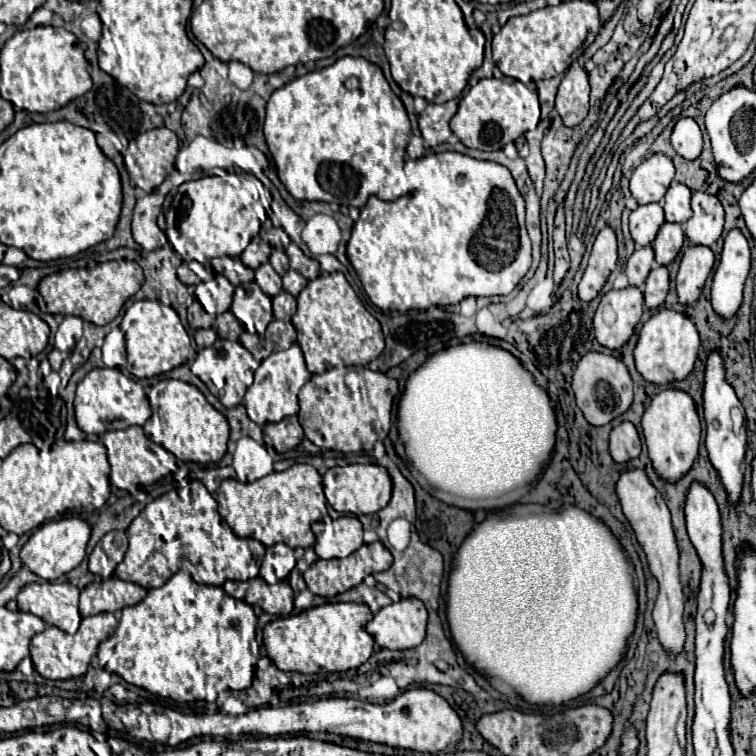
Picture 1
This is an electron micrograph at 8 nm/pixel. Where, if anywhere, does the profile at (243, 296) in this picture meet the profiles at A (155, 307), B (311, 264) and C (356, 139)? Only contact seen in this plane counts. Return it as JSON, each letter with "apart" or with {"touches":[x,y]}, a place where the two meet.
{"A":"apart","B":"apart","C":"apart"}

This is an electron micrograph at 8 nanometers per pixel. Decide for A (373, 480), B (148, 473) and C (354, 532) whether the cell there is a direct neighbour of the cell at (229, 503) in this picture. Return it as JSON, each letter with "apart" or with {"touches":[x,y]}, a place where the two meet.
{"A":{"touches":[324,492]},"B":"apart","C":{"touches":[312,529]}}

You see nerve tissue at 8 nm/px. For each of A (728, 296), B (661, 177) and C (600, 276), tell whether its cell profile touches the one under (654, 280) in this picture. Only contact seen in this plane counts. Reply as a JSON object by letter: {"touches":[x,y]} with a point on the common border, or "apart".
{"A":"apart","B":"apart","C":"apart"}

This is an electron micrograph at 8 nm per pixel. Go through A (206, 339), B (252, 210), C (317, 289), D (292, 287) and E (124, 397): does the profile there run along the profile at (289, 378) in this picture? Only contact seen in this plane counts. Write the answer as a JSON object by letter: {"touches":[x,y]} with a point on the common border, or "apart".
{"A":"apart","B":"apart","C":{"touches":[303,357]},"D":"apart","E":"apart"}

